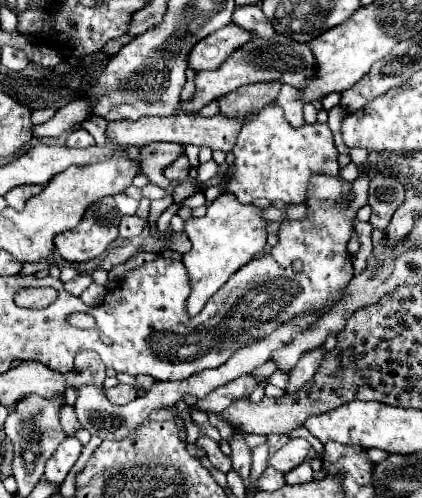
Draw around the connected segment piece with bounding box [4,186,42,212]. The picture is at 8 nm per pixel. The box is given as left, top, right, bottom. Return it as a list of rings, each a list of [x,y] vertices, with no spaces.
[[[16,186],[16,188],[12,188],[6,196],[4,196],[4,200],[6,200],[6,204],[10,206],[10,208],[14,208],[14,210],[22,210],[24,208],[24,204],[32,198],[32,196],[36,196],[36,194],[40,194],[42,192],[42,186]]]

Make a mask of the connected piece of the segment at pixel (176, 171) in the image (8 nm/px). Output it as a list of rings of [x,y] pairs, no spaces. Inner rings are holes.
[[[180,156],[176,162],[172,162],[166,170],[164,170],[164,176],[168,180],[176,180],[176,182],[182,182],[188,178],[188,172],[190,172],[190,162],[186,156]]]

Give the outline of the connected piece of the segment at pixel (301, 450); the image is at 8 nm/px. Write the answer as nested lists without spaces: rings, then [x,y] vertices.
[[[292,438],[290,442],[286,442],[286,444],[268,460],[268,464],[274,466],[274,468],[280,470],[280,472],[290,472],[292,468],[296,468],[296,466],[300,466],[302,462],[306,462],[308,456],[310,456],[310,452],[312,452],[312,446],[310,446],[308,440],[304,440],[304,438]]]

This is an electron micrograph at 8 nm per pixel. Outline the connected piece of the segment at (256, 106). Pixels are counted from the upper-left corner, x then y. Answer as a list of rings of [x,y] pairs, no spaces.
[[[260,82],[260,84],[240,86],[238,90],[218,98],[220,112],[228,116],[248,116],[252,112],[258,112],[260,108],[276,100],[280,88],[282,88],[280,82]]]

